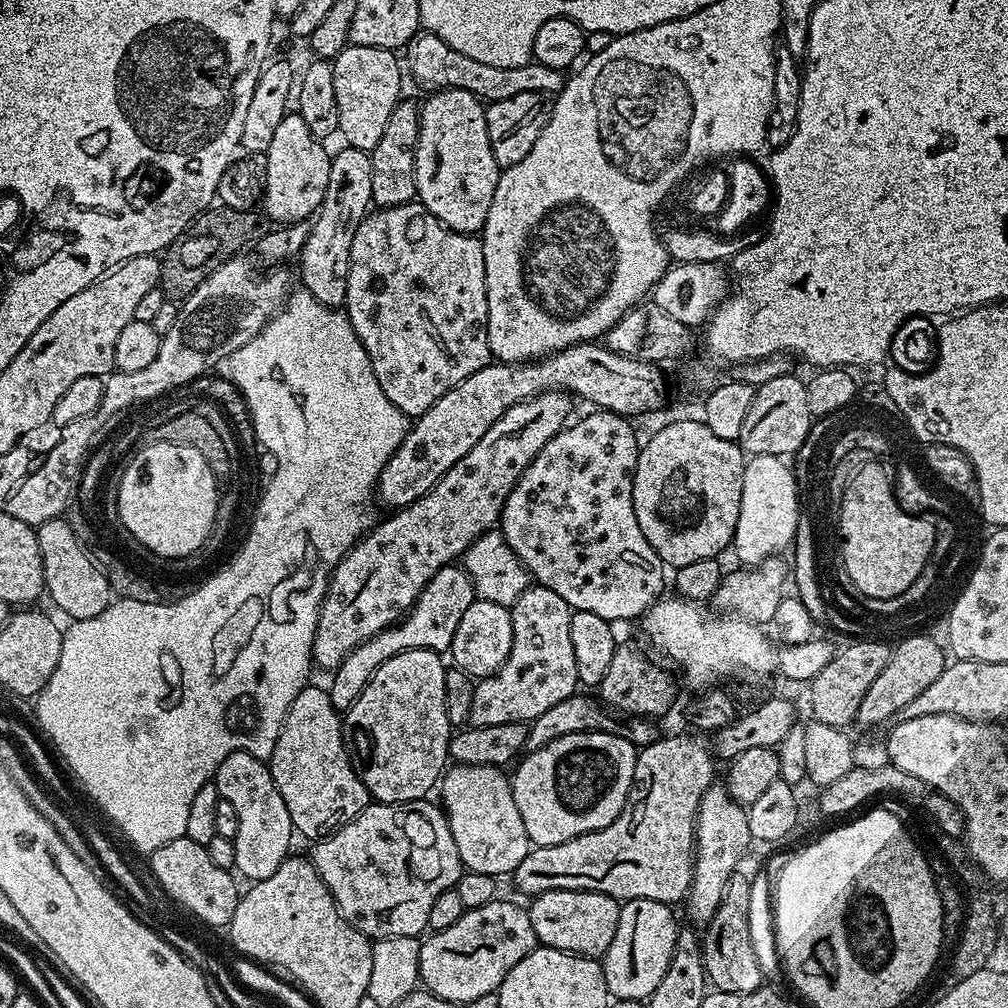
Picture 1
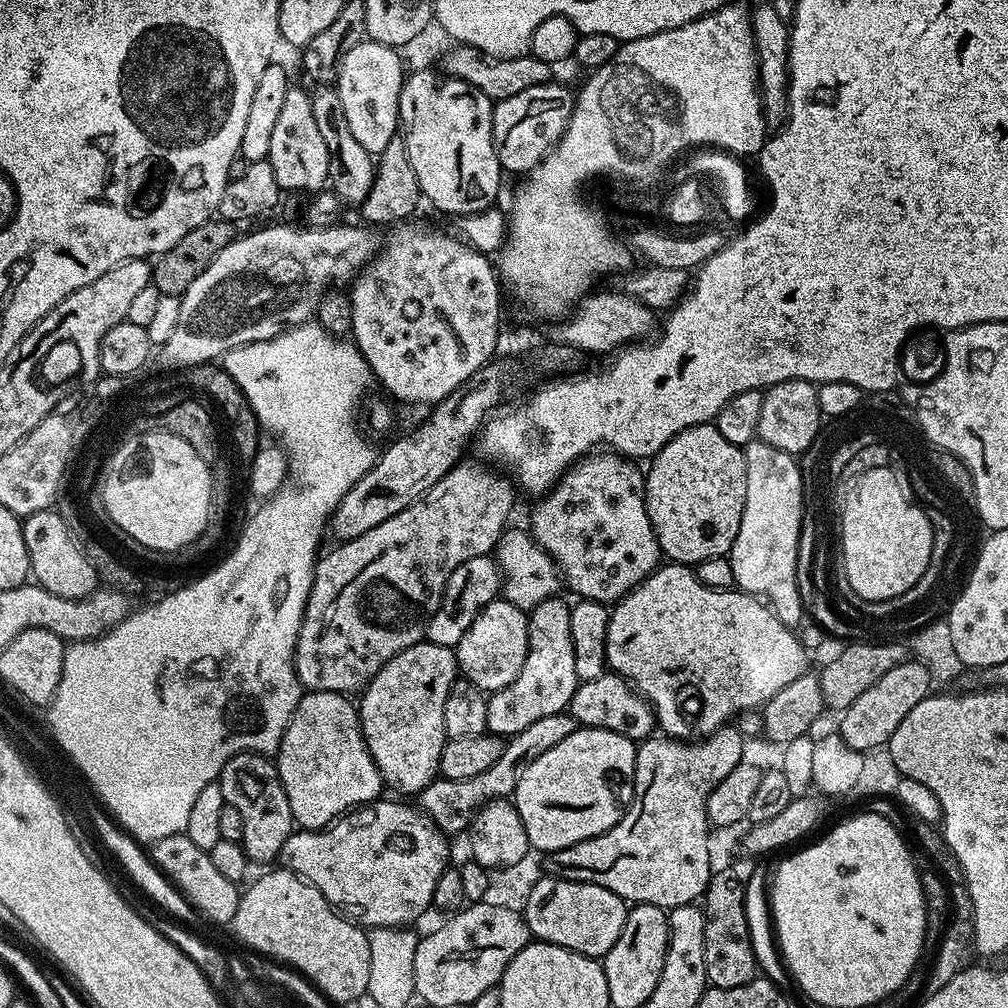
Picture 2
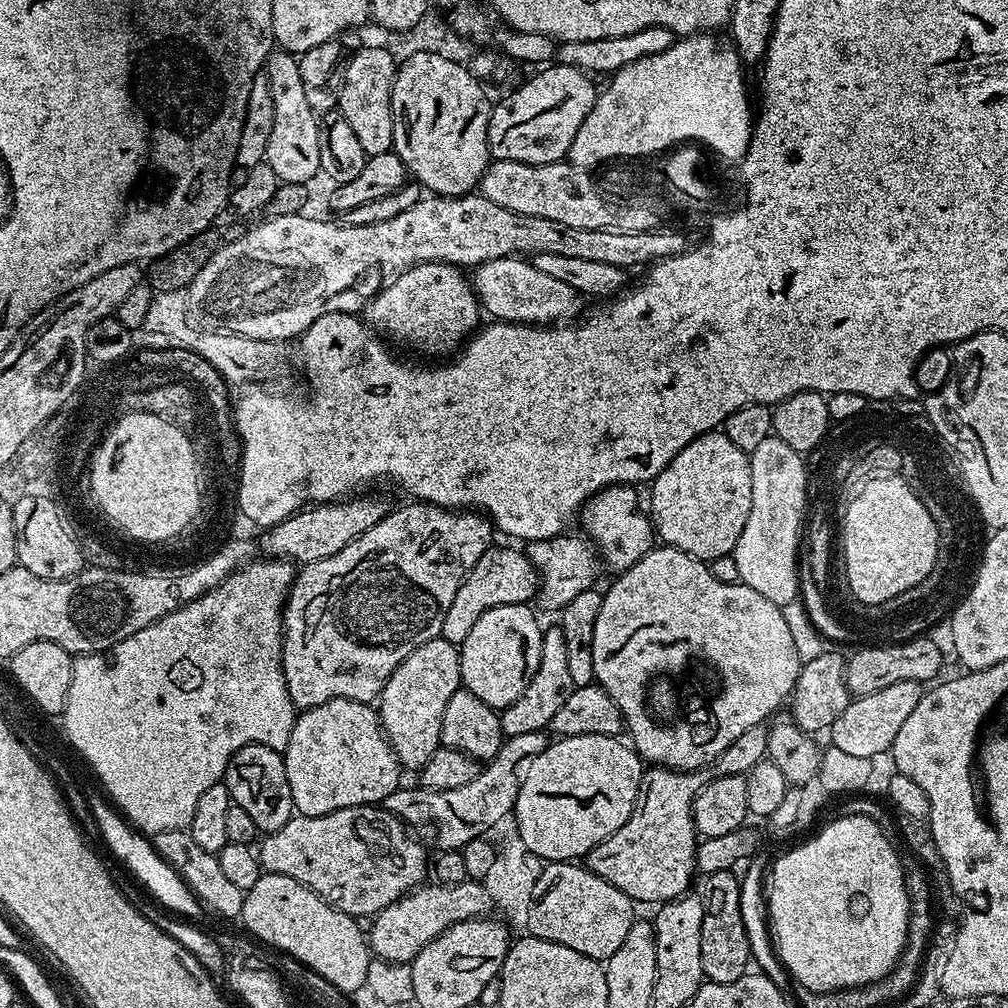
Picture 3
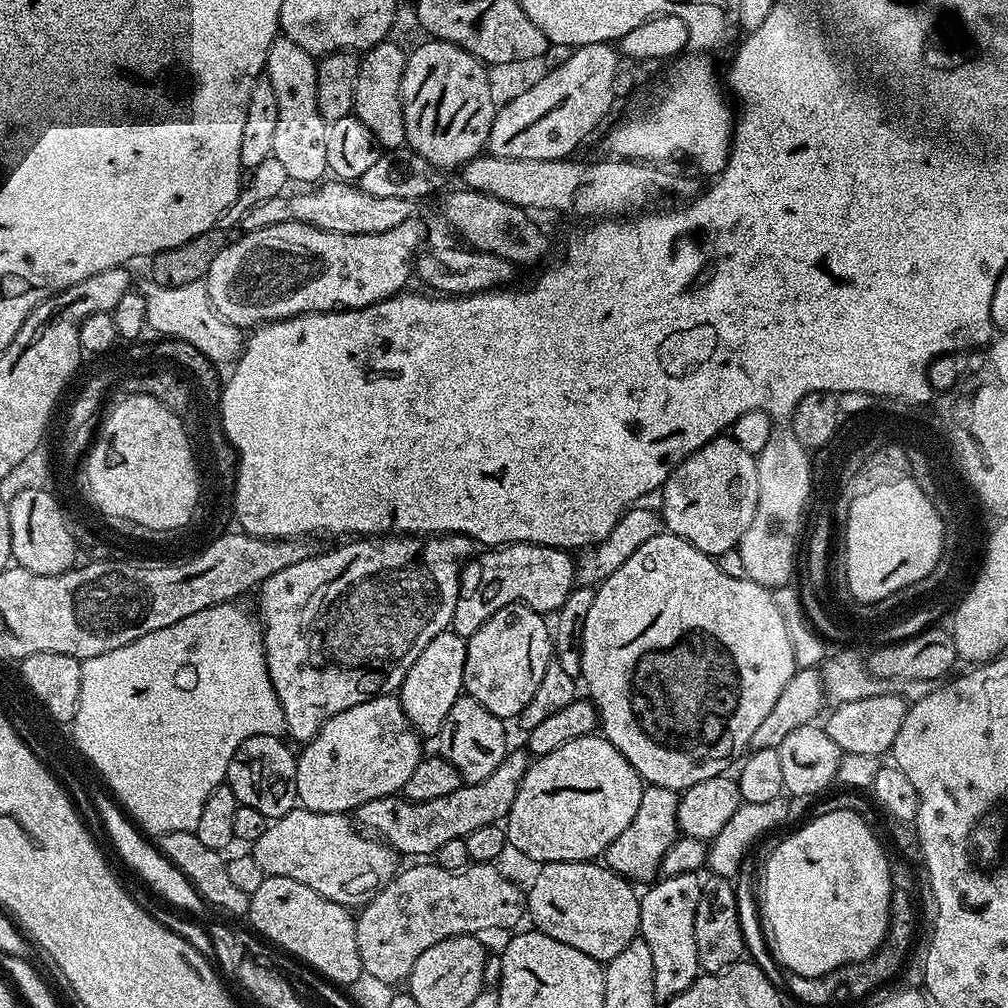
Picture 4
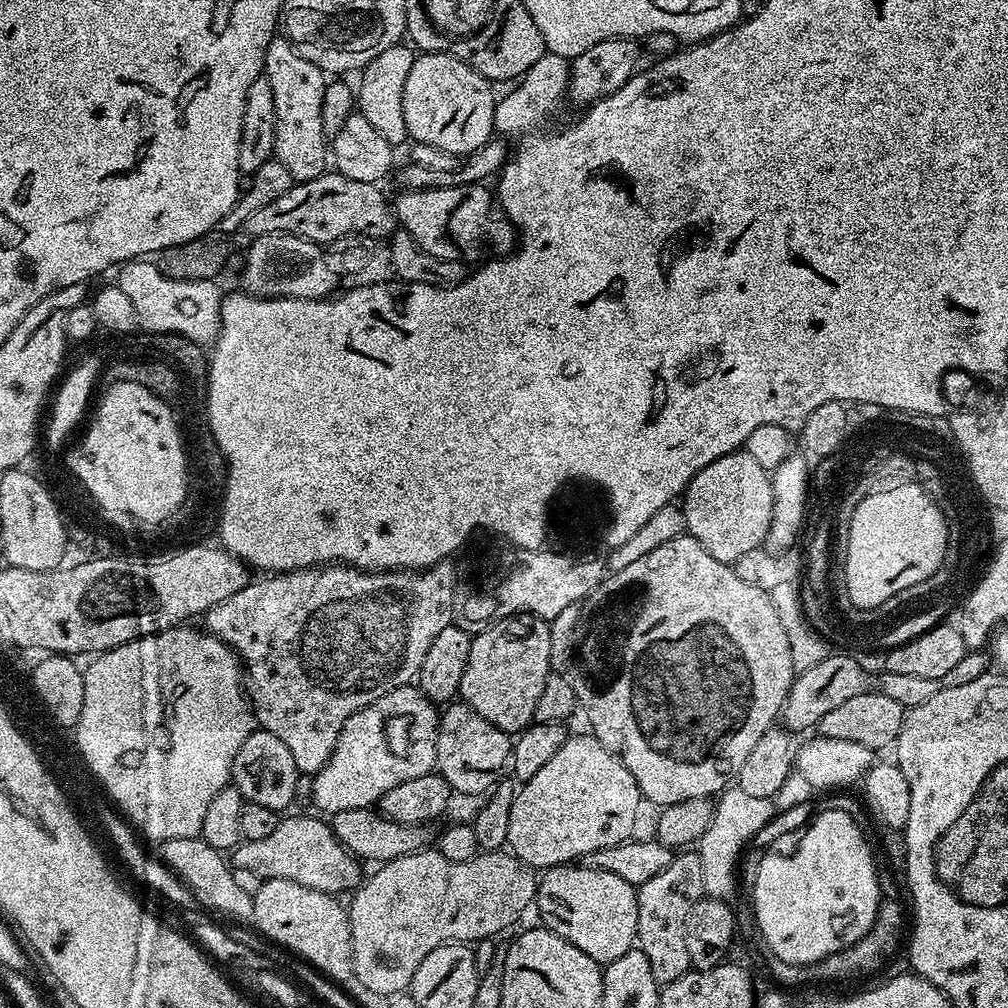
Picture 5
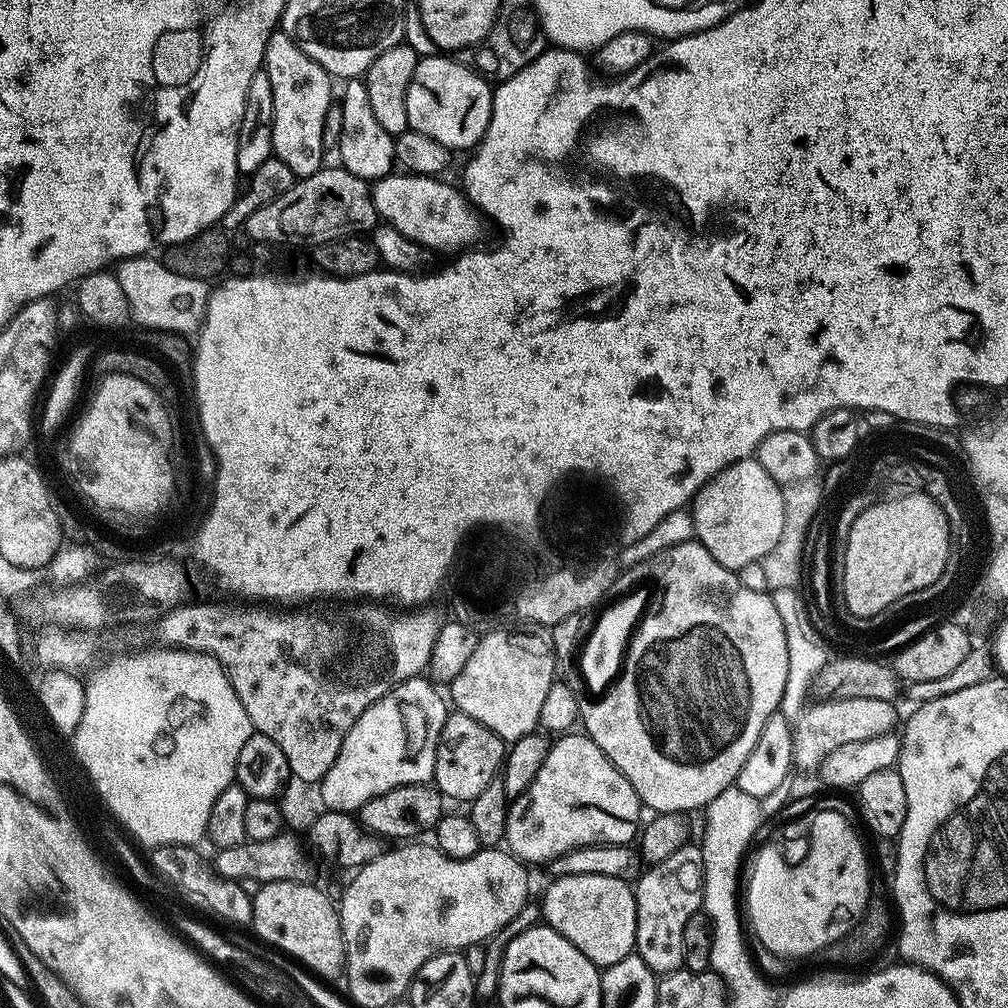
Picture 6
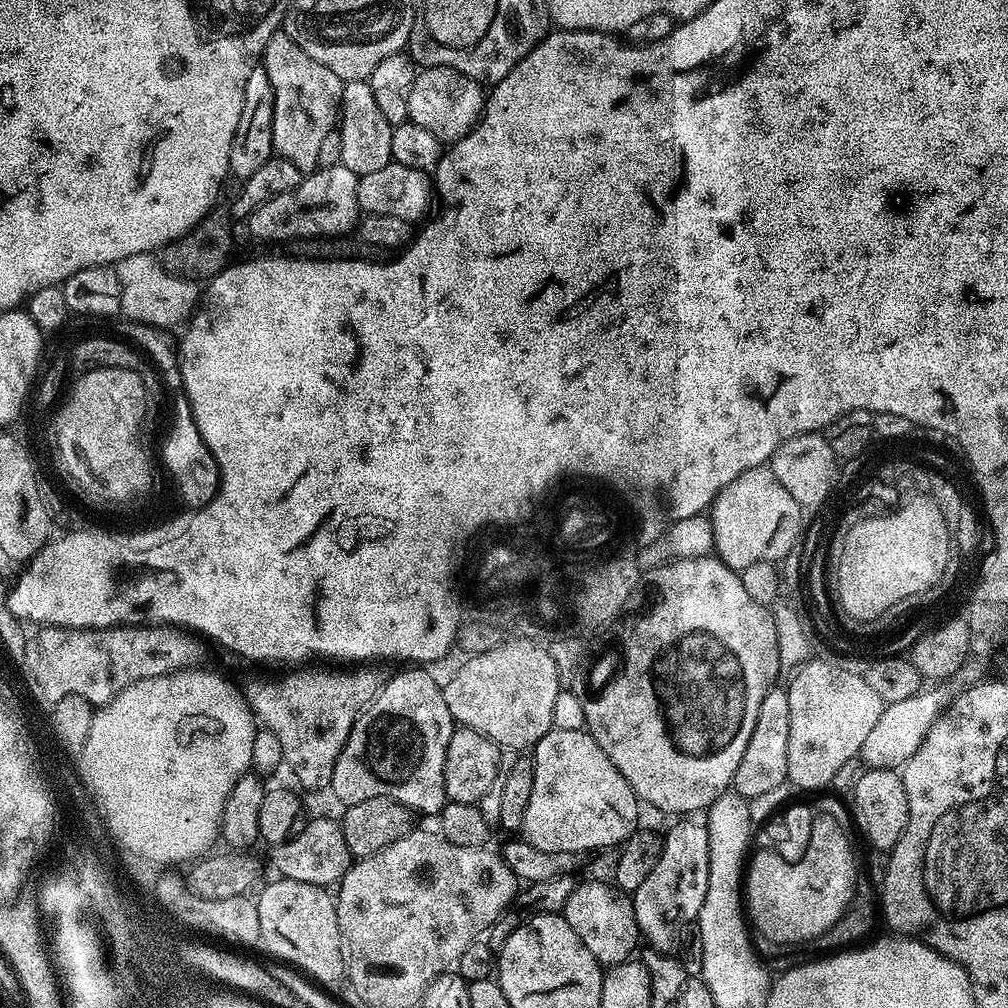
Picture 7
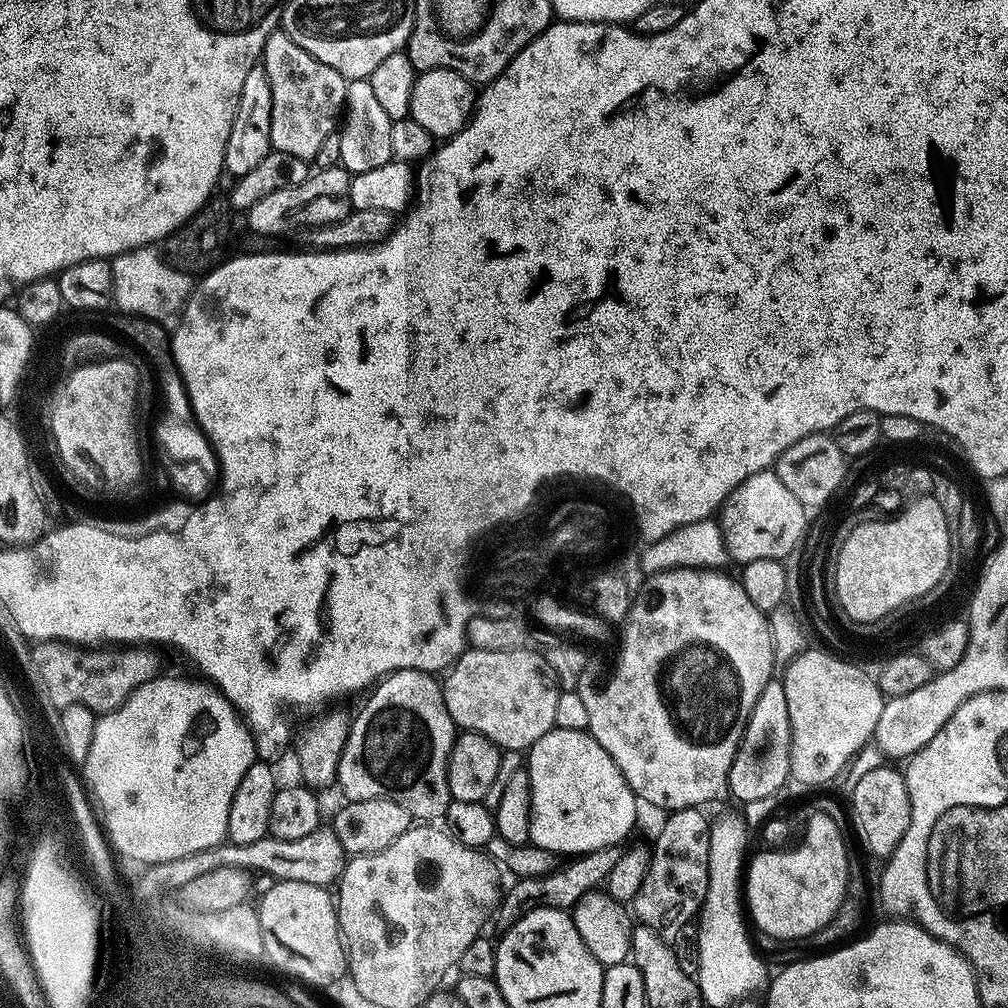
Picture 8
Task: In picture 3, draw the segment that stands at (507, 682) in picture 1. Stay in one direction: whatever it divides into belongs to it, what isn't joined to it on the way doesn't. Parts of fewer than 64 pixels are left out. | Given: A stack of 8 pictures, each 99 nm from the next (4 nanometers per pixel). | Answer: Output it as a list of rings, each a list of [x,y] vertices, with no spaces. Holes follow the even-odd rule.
[[[559,626],[545,627],[542,638],[542,658],[538,662],[538,670],[534,678],[530,678],[526,690],[522,690],[520,697],[500,712],[500,725],[505,737],[544,732],[551,725],[554,714],[558,714],[562,702],[570,698],[573,687],[566,655],[566,634]]]

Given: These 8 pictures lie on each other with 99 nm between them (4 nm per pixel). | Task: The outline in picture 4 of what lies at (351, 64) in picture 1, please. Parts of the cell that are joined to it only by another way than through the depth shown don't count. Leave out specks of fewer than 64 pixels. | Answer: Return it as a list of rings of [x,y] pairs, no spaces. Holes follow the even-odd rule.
[[[393,42],[377,44],[363,53],[354,86],[354,115],[370,130],[372,139],[384,150],[405,147],[404,107],[400,104],[400,87],[406,63],[405,49]]]

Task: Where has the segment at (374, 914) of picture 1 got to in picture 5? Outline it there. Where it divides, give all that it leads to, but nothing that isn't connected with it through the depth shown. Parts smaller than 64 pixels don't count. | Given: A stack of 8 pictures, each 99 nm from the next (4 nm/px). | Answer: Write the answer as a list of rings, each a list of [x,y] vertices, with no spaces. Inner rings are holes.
[[[319,815],[287,816],[281,819],[278,826],[274,826],[274,831],[267,838],[244,840],[231,849],[231,867],[250,870],[258,874],[262,881],[289,880],[310,890],[333,894],[341,894],[347,888],[355,889],[361,883],[361,861],[352,853],[345,852],[327,819]]]

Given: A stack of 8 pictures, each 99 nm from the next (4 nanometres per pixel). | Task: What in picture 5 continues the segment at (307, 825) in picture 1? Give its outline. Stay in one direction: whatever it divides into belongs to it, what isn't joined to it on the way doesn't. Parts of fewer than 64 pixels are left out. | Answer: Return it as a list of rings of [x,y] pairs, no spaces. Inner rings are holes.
[[[405,686],[395,688],[382,698],[359,708],[347,722],[336,739],[330,758],[312,777],[312,800],[324,814],[335,814],[342,810],[371,808],[386,794],[410,778],[422,778],[422,774],[433,771],[436,767],[436,726],[438,708],[429,700],[419,687]]]

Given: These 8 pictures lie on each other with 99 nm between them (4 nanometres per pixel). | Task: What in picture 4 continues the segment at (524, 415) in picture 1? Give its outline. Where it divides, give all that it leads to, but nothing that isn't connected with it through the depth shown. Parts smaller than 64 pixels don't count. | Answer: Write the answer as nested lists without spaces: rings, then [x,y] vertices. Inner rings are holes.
[[[385,534],[371,538],[352,538],[347,542],[349,544],[344,544],[341,548],[334,549],[333,552],[321,551],[302,562],[294,562],[292,566],[286,566],[284,570],[270,574],[258,586],[258,593],[260,592],[260,597],[256,600],[257,606],[260,607],[258,627],[264,642],[266,670],[270,682],[274,686],[274,694],[281,706],[287,735],[292,735],[294,739],[300,740],[299,742],[307,742],[315,738],[322,725],[343,708],[372,700],[375,696],[395,693],[399,689],[410,666],[414,666],[418,654],[422,654],[422,650],[426,650],[426,646],[431,640],[438,638],[438,634],[449,631],[454,614],[462,600],[460,571],[463,570],[472,548],[474,549],[474,541],[471,536],[455,534],[432,534],[427,539],[420,534]]]

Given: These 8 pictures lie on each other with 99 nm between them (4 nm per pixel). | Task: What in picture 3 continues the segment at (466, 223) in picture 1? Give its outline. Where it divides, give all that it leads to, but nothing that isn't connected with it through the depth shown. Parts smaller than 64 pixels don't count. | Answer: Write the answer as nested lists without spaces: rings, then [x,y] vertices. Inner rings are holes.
[[[414,54],[397,67],[396,81],[392,87],[392,151],[402,158],[421,189],[438,196],[467,196],[479,185],[490,163],[488,120],[492,117],[492,104],[484,90],[485,85],[464,64],[442,58],[439,54]]]

